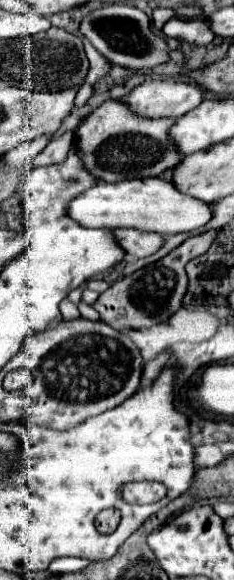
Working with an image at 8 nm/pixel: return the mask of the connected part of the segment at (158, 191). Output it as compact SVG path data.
M144 177L144 179L124 179L116 183L100 181L88 191L80 193L68 203L68 217L72 217L82 227L98 227L98 229L116 229L116 227L132 227L138 231L152 231L160 235L172 235L182 231L192 231L206 225L212 217L212 211L206 203L182 195L174 189L174 185L160 177Z

